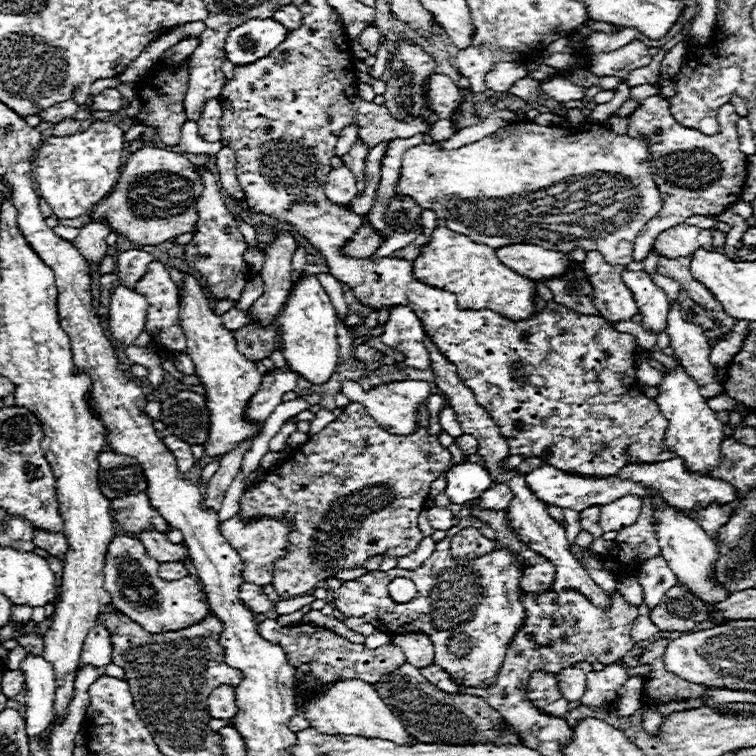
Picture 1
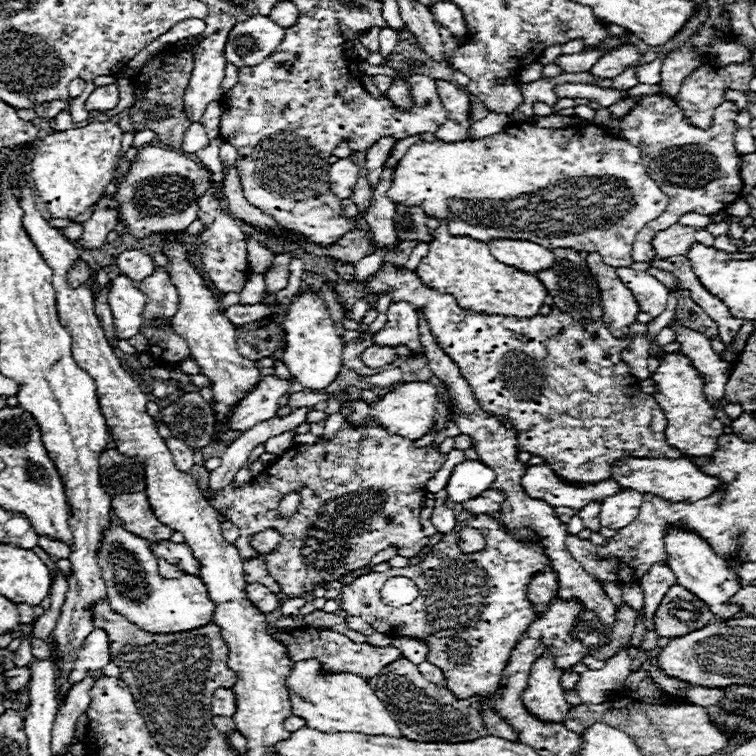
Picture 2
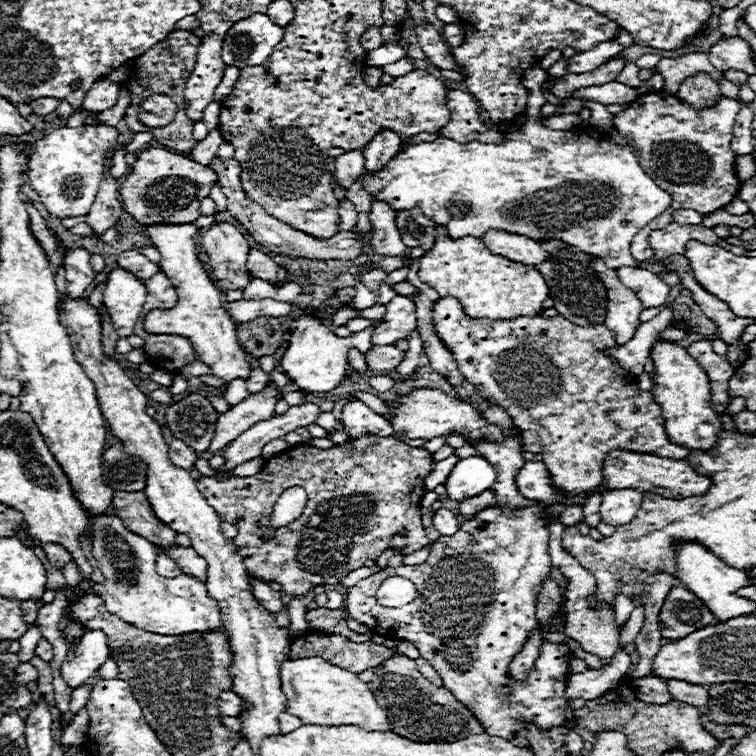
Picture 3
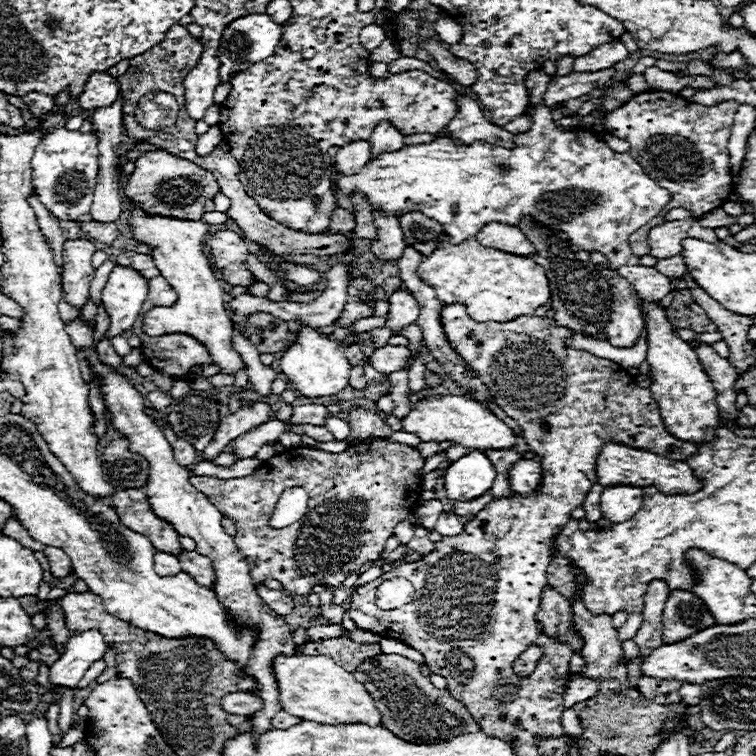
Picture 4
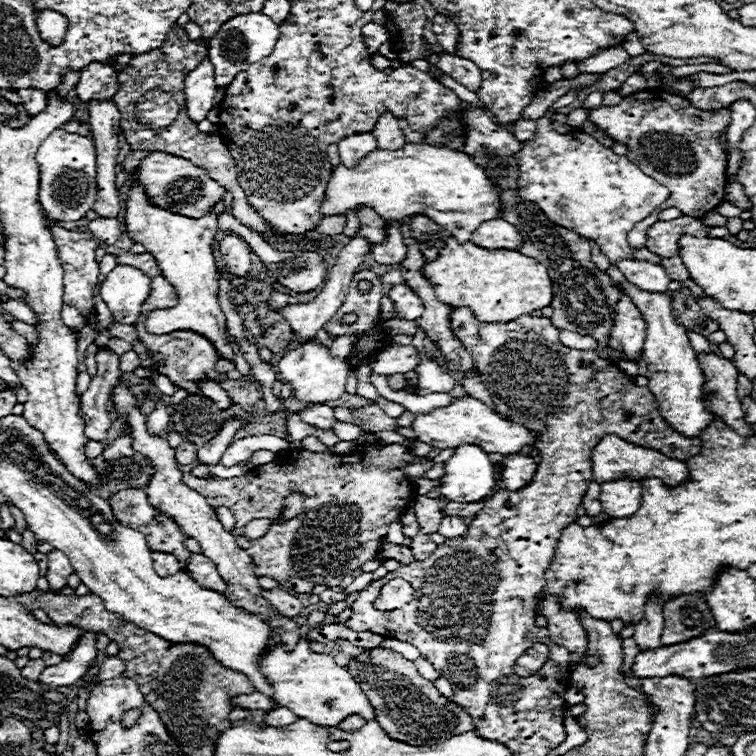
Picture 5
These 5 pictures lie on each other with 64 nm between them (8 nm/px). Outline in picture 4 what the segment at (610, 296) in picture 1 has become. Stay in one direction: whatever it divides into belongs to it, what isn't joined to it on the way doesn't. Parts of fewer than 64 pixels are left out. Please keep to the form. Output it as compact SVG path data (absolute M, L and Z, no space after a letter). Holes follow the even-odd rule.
M600 268L600 274L606 274L610 290L614 290L614 306L610 314L610 326L606 326L606 338L612 346L630 348L638 342L644 330L636 292L632 290L630 282L626 282L626 278L622 278L616 270Z

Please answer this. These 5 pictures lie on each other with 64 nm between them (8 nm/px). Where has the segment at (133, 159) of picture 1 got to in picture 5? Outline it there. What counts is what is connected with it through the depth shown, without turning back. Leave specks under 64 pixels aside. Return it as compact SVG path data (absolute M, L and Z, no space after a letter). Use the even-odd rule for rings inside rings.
M150 152L140 162L138 170L140 182L146 188L150 200L166 210L174 210L176 214L186 214L190 218L206 216L224 196L224 188L210 178L208 170L198 168L190 160L184 160L180 156L172 156L166 152Z

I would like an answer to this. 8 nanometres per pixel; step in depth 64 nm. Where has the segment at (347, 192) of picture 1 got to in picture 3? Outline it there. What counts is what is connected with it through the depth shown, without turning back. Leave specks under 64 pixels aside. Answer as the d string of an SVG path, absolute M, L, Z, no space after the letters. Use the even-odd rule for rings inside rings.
M362 148L348 150L336 156L334 160L336 160L336 178L348 190L350 184L364 172L364 150Z

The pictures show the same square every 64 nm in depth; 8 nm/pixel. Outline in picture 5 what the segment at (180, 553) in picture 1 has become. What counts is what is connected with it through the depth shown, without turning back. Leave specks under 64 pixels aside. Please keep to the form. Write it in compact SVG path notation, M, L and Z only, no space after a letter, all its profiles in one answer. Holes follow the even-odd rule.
M202 554L190 556L188 570L190 570L190 576L194 578L194 582L198 582L200 586L210 586L210 590L218 590L218 592L224 592L228 588L226 582L220 578L214 562Z

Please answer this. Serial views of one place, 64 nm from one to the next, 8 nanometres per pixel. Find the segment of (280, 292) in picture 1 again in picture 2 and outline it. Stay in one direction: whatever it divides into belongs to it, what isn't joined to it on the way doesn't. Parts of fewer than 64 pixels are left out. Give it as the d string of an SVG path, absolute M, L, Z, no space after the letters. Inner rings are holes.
M276 254L274 256L274 266L264 276L268 292L282 290L288 284L288 262L290 260L292 260L290 254Z

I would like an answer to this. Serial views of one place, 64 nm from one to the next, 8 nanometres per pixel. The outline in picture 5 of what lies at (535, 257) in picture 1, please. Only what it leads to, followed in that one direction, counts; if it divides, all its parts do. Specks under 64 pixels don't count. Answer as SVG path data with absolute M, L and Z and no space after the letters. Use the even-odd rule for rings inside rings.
M488 220L488 222L482 222L474 230L474 234L470 236L470 242L478 244L480 248L518 250L520 248L520 240L522 240L522 236L506 220Z

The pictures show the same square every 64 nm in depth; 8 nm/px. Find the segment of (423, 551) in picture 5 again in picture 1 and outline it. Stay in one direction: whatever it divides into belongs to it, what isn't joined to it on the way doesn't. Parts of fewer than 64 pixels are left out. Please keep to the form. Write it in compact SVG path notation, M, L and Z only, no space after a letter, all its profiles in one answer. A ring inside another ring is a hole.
M350 402L342 416L328 424L322 432L286 456L286 460L270 470L264 480L240 496L240 516L246 518L278 518L290 522L286 556L274 562L274 590L288 596L302 596L316 588L318 582L334 578L342 570L360 568L366 558L386 554L392 558L412 554L424 540L418 530L418 516L430 496L430 482L450 468L450 452L440 446L436 436L428 438L428 410L420 410L420 430L414 436L386 434L378 422L368 416L358 402Z

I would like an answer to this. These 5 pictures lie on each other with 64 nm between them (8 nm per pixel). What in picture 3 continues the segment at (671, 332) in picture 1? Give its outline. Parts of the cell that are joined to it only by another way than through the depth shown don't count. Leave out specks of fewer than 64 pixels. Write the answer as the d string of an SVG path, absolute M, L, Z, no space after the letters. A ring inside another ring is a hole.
M700 340L688 346L690 354L694 354L694 358L698 358L698 364L702 366L702 370L706 370L710 382L712 382L712 398L714 398L714 406L718 410L718 414L728 414L728 404L732 400L732 396L728 394L728 382L734 376L734 368L730 366L730 362L726 360L726 356L718 356L712 346L710 340Z

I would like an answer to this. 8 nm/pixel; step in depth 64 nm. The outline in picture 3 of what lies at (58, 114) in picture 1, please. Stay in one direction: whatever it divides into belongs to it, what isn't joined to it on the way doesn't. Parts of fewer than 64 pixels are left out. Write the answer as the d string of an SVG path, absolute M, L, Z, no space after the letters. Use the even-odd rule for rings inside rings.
M34 98L34 100L30 100L28 104L30 104L30 108L32 108L34 114L38 114L38 116L46 116L46 114L52 114L52 112L56 110L58 100L56 100L56 98L40 98L40 100Z

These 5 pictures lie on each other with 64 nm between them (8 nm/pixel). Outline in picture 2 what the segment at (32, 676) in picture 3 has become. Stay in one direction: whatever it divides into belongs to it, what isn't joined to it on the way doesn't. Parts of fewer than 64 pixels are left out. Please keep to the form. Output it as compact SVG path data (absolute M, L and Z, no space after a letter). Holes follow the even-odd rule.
M28 666L12 668L12 670L8 670L8 672L6 672L6 682L8 682L8 686L10 686L10 688L14 688L14 690L22 690L22 688L26 688L26 686L28 686L30 676L32 676L32 672L30 672L30 668L28 668Z

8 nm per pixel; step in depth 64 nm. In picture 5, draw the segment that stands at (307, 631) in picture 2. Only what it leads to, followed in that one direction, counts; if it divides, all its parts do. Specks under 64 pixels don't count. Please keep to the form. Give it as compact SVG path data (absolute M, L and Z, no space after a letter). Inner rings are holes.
M332 640L332 642L328 642L328 644L310 642L310 646L312 646L314 652L322 652L322 654L326 652L326 654L334 656L334 660L336 660L340 666L348 666L350 656L356 656L356 654L360 654L360 652L364 650L364 648L352 646L348 640Z

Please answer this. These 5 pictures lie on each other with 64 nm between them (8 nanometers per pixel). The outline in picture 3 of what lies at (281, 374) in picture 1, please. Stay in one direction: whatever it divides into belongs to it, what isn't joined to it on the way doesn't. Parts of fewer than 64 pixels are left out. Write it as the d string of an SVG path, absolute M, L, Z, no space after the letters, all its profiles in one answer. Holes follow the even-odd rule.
M268 384L264 392L260 394L250 394L244 402L240 402L238 406L230 408L226 414L220 414L218 418L218 426L214 432L214 442L210 444L208 452L218 452L224 450L224 446L228 446L234 438L238 438L238 434L242 434L244 430L248 430L250 426L272 418L274 416L274 404L278 390Z

